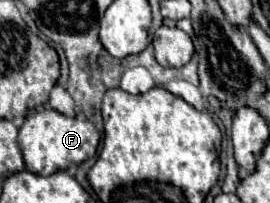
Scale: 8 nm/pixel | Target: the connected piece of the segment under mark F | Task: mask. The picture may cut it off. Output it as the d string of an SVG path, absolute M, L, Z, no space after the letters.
M40 108L34 114L30 112L18 132L18 144L24 154L26 170L48 176L58 170L66 170L72 162L80 164L96 154L100 142L100 134L94 124L82 116L64 116L52 108Z

